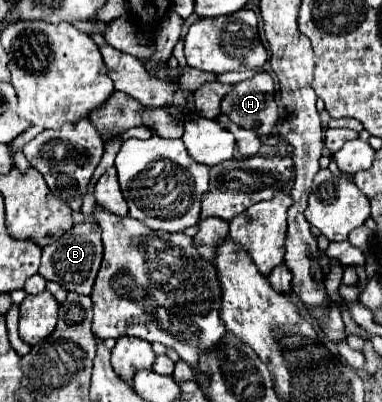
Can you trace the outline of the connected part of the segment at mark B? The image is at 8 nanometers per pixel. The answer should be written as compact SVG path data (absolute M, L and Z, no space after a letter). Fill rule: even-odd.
M83 222L69 228L61 238L57 238L53 244L47 244L43 248L39 274L45 280L53 280L61 284L65 290L73 290L77 294L89 296L93 288L93 280L97 276L97 270L101 266L103 258L103 242L101 242L101 226L97 222Z

